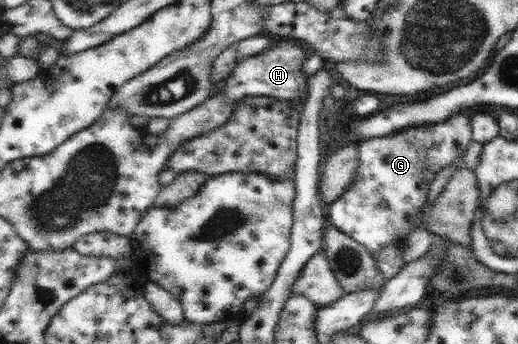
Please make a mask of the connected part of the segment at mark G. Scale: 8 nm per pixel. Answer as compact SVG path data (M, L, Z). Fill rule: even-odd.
M455 113L448 120L434 123L433 126L414 126L390 136L372 137L358 142L360 164L356 172L356 182L343 196L328 205L329 224L364 245L374 258L384 245L406 240L408 234L418 225L418 215L427 203L429 187L436 173L449 166L456 157L464 156L468 144L473 140L470 120L469 116Z

